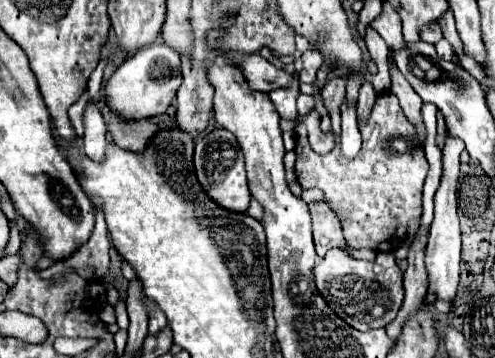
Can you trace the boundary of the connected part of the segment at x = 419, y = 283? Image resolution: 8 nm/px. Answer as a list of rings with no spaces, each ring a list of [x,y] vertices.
[[[420,229],[418,237],[414,239],[414,243],[410,245],[408,251],[408,269],[404,271],[404,303],[402,309],[398,313],[398,317],[386,325],[386,333],[392,339],[398,339],[400,331],[402,331],[402,323],[408,315],[416,313],[422,305],[422,301],[426,299],[426,281],[428,281],[428,273],[426,273],[426,265],[424,265],[424,251],[426,251],[426,241],[428,241],[428,229]]]

